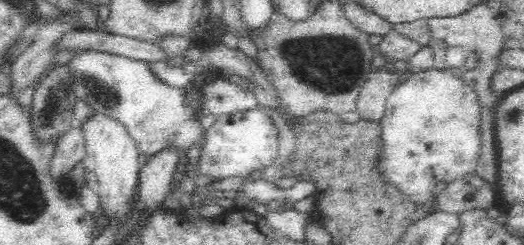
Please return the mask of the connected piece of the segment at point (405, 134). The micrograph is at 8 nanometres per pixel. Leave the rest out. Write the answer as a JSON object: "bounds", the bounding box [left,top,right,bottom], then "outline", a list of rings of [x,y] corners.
{"bounds":[383,68,480,203],"outline":[[[434,68],[426,71],[410,73],[409,78],[398,84],[398,87],[387,99],[387,108],[383,119],[383,173],[398,184],[410,200],[432,201],[436,203],[433,192],[438,182],[448,183],[462,177],[464,173],[472,173],[478,163],[480,151],[480,102],[474,90],[458,76],[448,70]]]}

